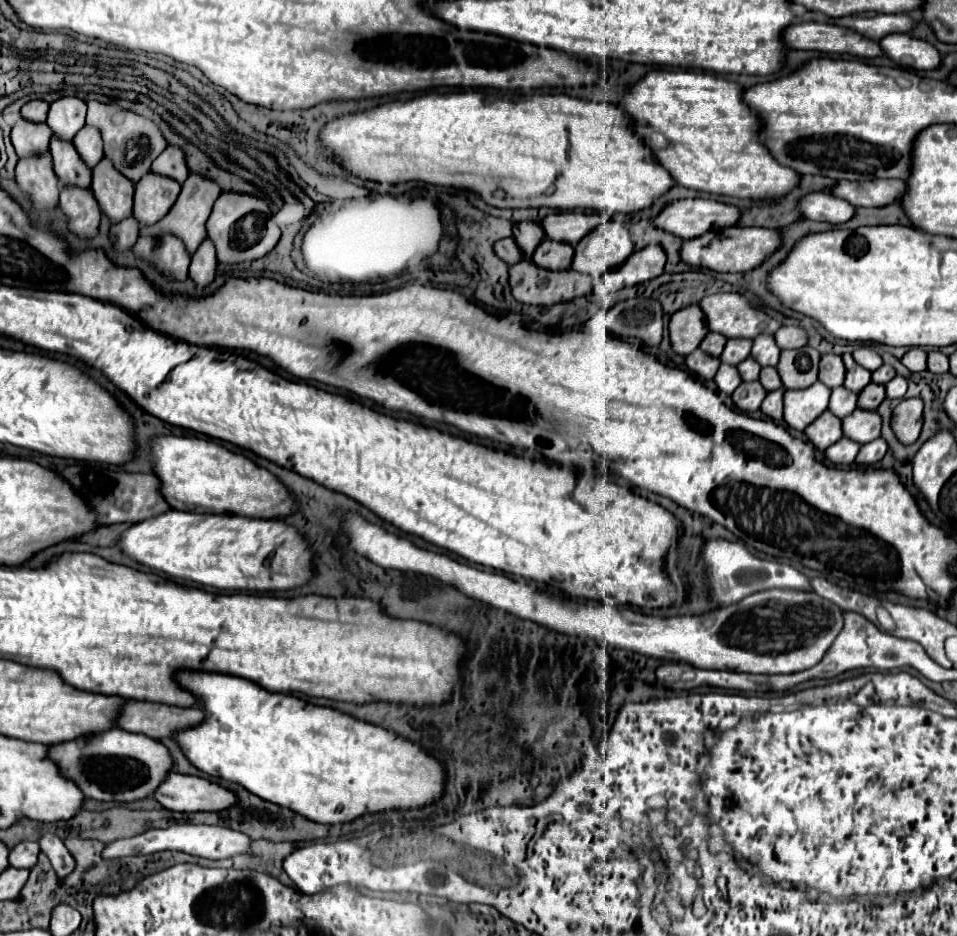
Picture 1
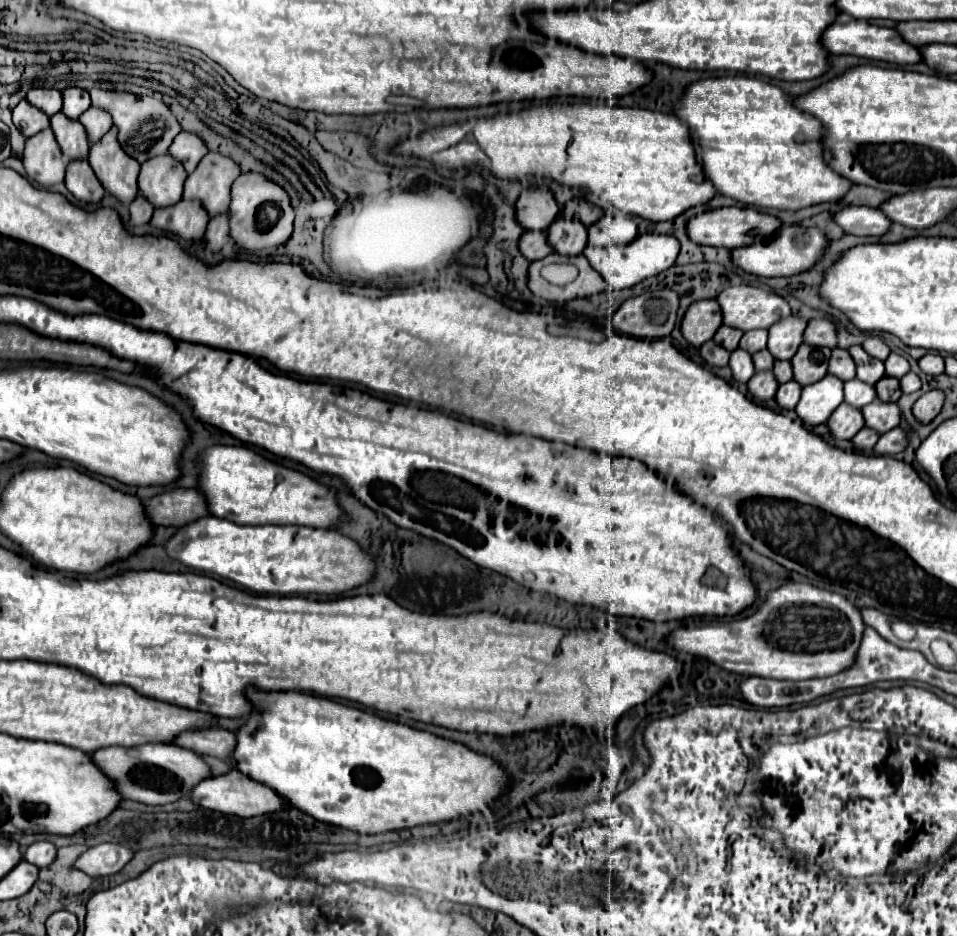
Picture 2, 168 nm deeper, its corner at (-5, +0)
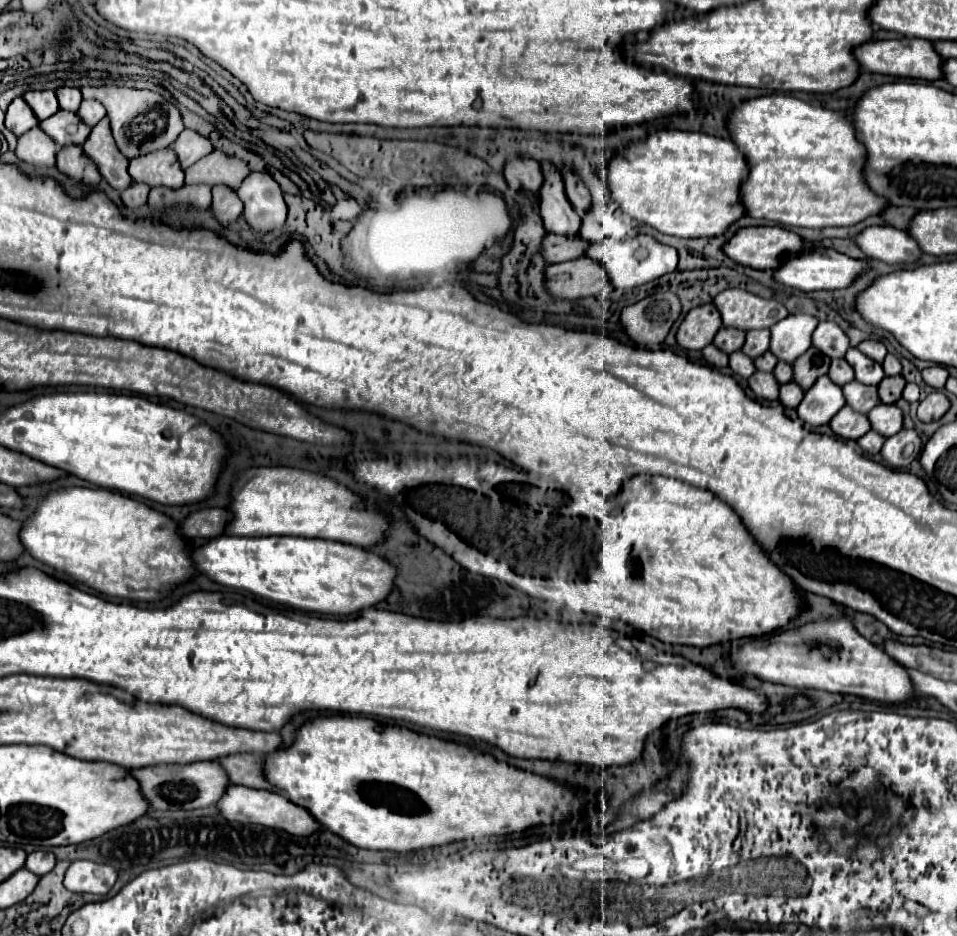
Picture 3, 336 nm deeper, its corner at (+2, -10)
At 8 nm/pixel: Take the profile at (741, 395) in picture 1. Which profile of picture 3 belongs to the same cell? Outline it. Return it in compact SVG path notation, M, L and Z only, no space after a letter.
M755 372L749 378L749 388L759 398L765 398L765 400L777 400L779 398L779 382L771 372Z

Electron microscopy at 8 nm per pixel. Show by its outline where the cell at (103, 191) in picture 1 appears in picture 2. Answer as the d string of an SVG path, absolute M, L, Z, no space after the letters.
M116 128L90 148L88 162L104 190L122 204L130 204L138 196L140 164L120 148Z

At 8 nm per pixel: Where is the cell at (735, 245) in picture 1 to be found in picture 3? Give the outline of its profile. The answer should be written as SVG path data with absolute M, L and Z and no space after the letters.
M817 246L811 252L801 252L801 254L789 258L787 262L783 262L783 266L779 270L775 270L775 280L785 284L785 286L799 288L805 292L811 292L811 290L843 290L843 288L849 288L867 270L869 270L869 264L863 260L855 260L855 258L839 254L831 248Z

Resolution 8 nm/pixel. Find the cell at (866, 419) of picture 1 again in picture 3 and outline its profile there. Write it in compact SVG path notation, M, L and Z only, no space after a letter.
M879 404L869 412L869 420L873 430L887 438L903 428L903 412L895 404Z

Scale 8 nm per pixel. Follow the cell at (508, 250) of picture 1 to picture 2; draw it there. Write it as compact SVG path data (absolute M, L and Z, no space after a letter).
M524 232L518 240L518 250L526 260L540 260L552 250L546 244L546 232Z

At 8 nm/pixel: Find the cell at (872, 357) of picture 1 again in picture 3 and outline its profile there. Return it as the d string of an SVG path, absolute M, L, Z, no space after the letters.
M863 340L859 346L857 346L865 356L869 356L869 358L873 358L875 362L883 362L883 358L885 358L885 354L887 354L887 348L885 348L885 344L881 344L881 342L875 342L875 340Z

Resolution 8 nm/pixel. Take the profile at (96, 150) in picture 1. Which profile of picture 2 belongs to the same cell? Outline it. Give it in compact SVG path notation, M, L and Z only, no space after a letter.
M90 106L88 112L84 112L84 116L80 116L80 124L86 128L90 144L96 144L114 126L108 112L94 106Z

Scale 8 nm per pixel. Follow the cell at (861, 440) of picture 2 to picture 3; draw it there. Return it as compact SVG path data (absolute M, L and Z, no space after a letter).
M869 430L865 436L861 436L857 442L859 442L859 446L865 450L865 452L869 452L869 454L879 454L881 452L881 448L883 448L883 444L885 444L885 440L887 438L883 438L881 434L877 434L875 430Z

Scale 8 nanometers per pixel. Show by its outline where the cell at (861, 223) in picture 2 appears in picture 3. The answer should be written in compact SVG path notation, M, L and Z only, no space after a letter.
M871 226L855 236L859 248L873 260L887 264L911 264L923 254L913 236L893 226Z

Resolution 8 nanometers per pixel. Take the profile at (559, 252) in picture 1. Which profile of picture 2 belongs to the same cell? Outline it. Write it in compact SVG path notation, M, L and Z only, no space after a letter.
M556 218L552 222L552 228L548 230L548 244L552 246L552 250L556 254L562 254L562 256L580 256L584 252L584 248L586 248L586 228L578 220L570 222L570 220Z

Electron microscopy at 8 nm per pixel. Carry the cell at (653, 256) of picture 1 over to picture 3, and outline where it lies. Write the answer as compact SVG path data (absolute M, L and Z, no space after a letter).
M639 234L635 238L623 238L623 240L607 238L605 242L597 242L597 244L589 246L587 256L597 258L597 262L607 266L613 288L633 288L633 286L651 282L663 274L673 272L677 268L677 260L679 260L675 248L665 246L665 244L657 242L653 236L645 236L645 234Z

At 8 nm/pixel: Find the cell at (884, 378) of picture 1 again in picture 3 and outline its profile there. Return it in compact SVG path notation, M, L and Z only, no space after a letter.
M887 354L883 360L883 370L885 370L885 376L897 376L901 374L901 362L893 354Z

